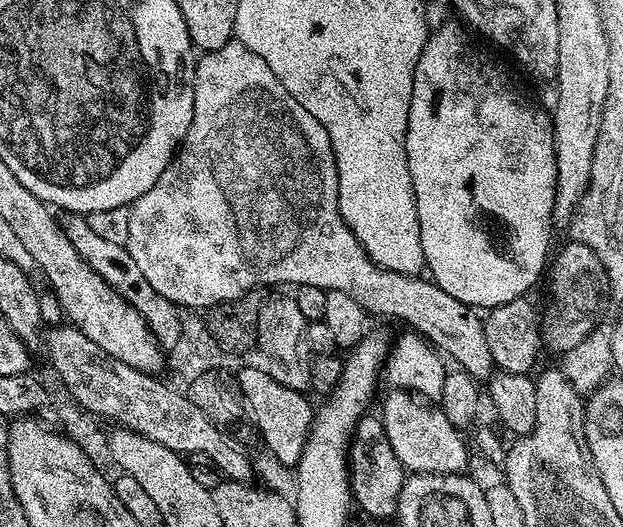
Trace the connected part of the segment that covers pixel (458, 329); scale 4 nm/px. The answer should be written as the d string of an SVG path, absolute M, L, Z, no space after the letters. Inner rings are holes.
M231 42L220 46L220 50L212 50L197 57L194 66L194 109L192 110L192 126L188 126L188 134L182 139L182 144L178 151L174 153L174 159L156 178L156 186L148 190L139 200L135 200L129 205L130 217L128 218L128 238L125 244L127 250L132 254L132 259L140 266L141 273L148 278L148 283L162 294L164 298L170 299L179 309L185 308L202 308L209 310L215 304L226 304L229 300L238 300L247 292L261 289L261 284L290 284L289 286L320 286L325 292L340 290L344 294L349 294L351 298L356 298L360 306L371 317L374 316L391 316L394 320L403 320L406 326L409 326L418 335L430 341L435 349L443 357L455 360L457 367L466 372L473 380L479 382L489 381L494 375L494 359L492 350L488 350L488 338L484 334L484 320L475 309L469 304L460 302L460 298L452 298L452 294L447 294L445 290L440 290L440 286L435 284L429 278L419 278L417 275L405 276L399 272L390 272L386 268L380 268L365 250L362 249L362 243L352 234L352 230L344 222L340 210L338 209L338 171L336 170L336 160L334 151L330 145L328 134L288 90L272 74L272 66L260 58L248 46Z

